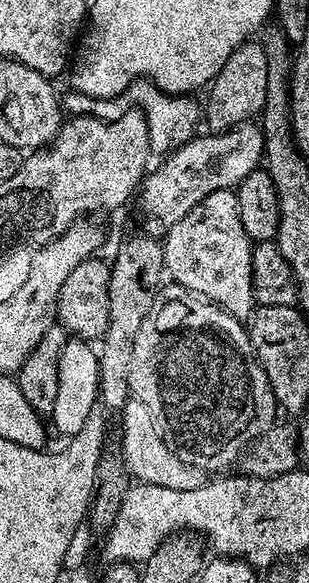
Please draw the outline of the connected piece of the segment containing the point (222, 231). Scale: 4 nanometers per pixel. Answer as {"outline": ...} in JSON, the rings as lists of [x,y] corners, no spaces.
{"outline":[[[232,190],[216,191],[203,197],[187,217],[168,228],[164,235],[164,270],[174,284],[181,284],[196,295],[212,299],[239,320],[245,321],[252,316],[255,310],[252,285],[255,243],[243,227],[237,197]]]}

